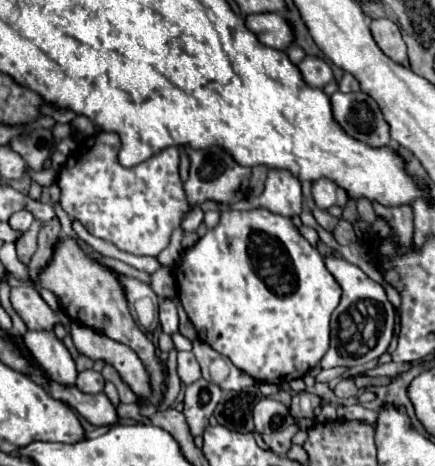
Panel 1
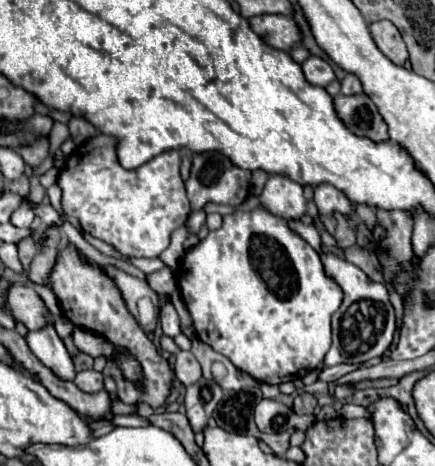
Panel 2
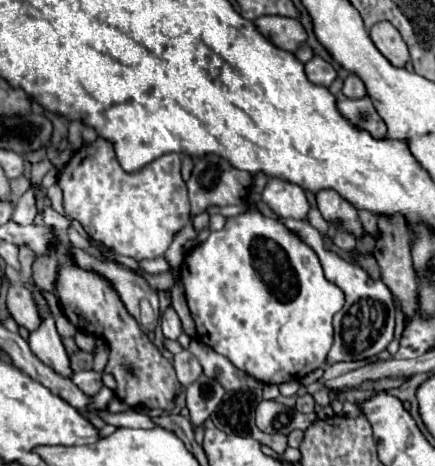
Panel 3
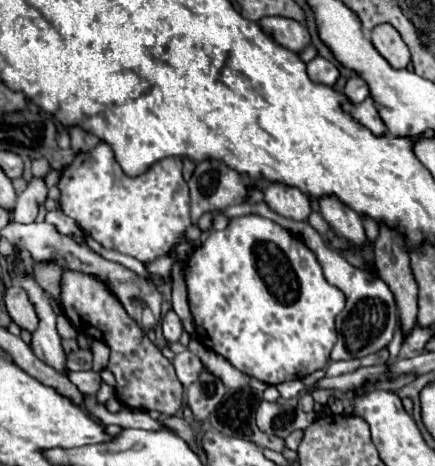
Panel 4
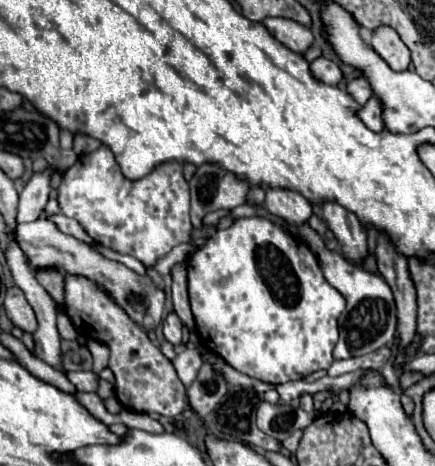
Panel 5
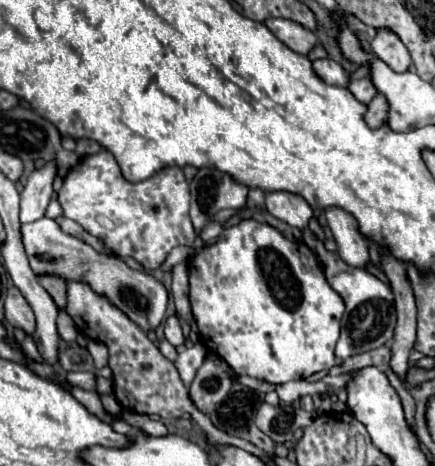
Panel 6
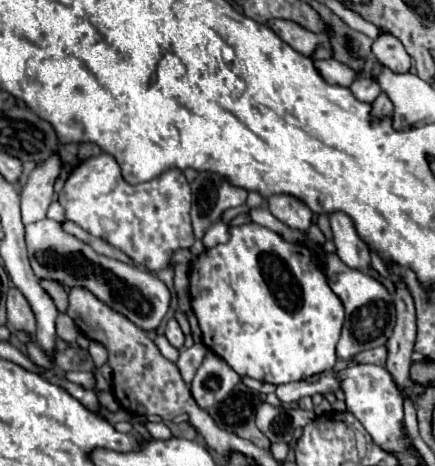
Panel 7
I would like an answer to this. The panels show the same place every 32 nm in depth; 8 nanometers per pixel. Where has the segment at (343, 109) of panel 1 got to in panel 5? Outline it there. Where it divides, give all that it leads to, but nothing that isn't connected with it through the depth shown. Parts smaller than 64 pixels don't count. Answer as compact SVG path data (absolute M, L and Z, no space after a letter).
M370 98L366 104L362 104L362 108L358 110L358 118L360 118L372 132L384 130L382 108L380 108L380 102L378 102L376 98Z

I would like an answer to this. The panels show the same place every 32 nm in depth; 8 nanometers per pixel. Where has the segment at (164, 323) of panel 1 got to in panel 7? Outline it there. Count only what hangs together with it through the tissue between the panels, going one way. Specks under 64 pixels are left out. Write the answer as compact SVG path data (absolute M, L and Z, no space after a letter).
M170 318L166 324L166 338L174 348L180 348L184 344L184 334L182 334L182 330L174 318Z

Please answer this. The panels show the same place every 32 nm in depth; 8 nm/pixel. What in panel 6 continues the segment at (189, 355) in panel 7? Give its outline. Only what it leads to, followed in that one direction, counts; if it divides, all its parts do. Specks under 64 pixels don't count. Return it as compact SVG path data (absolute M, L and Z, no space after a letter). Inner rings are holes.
M200 342L194 344L191 348L185 348L178 354L176 366L178 366L180 378L182 378L182 382L184 382L186 386L194 380L196 370L202 366L206 355L207 349ZM186 376L188 376L188 378L186 378Z

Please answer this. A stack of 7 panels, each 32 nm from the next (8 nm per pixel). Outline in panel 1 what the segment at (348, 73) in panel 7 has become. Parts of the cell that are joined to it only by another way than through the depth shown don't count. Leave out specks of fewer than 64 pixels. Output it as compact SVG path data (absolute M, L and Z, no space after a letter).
M306 56L300 64L298 70L302 74L302 80L312 86L312 88L324 88L332 80L332 70L330 66L314 56Z

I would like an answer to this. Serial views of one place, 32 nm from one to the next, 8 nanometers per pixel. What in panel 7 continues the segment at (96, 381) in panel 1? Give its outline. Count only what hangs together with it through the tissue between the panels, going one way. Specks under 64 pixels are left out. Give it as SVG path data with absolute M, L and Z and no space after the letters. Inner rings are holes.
M66 372L66 378L86 390L94 390L96 388L96 380L94 380L94 374L92 372ZM90 376L92 376L92 382L90 382Z

